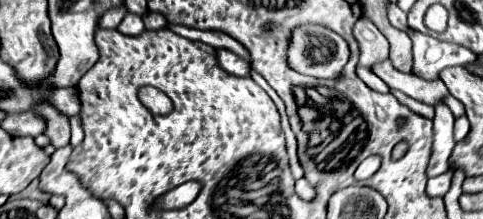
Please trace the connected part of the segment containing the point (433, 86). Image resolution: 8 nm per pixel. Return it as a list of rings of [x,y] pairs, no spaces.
[[[389,58],[375,64],[372,70],[390,89],[400,90],[413,99],[426,104],[435,106],[449,94],[441,79],[426,81],[413,73],[397,71]]]

